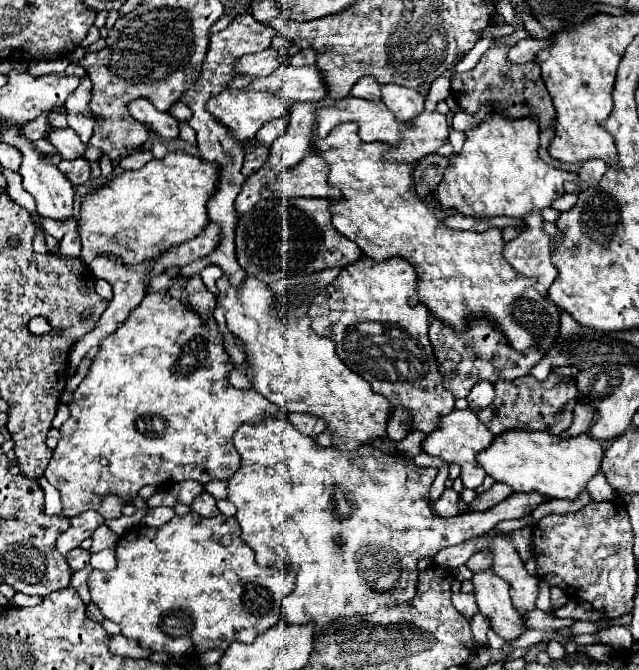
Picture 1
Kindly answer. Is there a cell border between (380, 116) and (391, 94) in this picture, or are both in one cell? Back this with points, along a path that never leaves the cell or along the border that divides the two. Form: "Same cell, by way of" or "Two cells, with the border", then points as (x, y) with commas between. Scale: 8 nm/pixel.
Two cells, with the border (381, 99), (381, 102), (401, 122), (412, 122), (412, 119), (415, 119), (424, 110)

